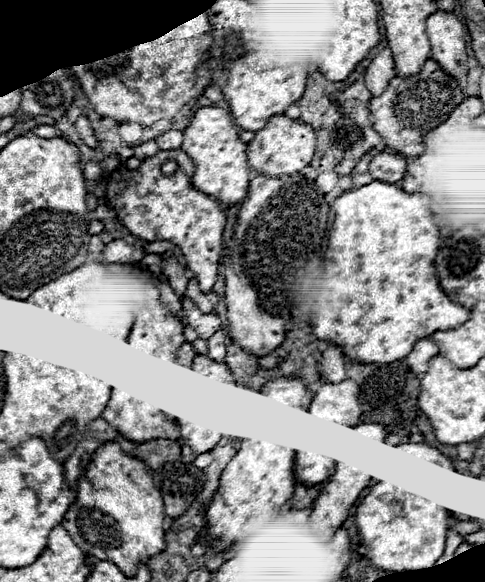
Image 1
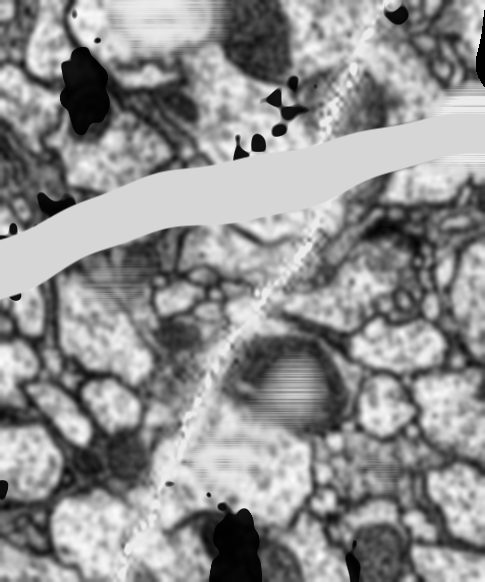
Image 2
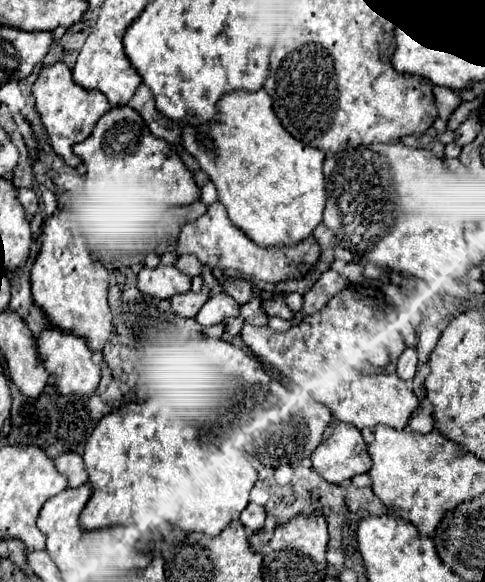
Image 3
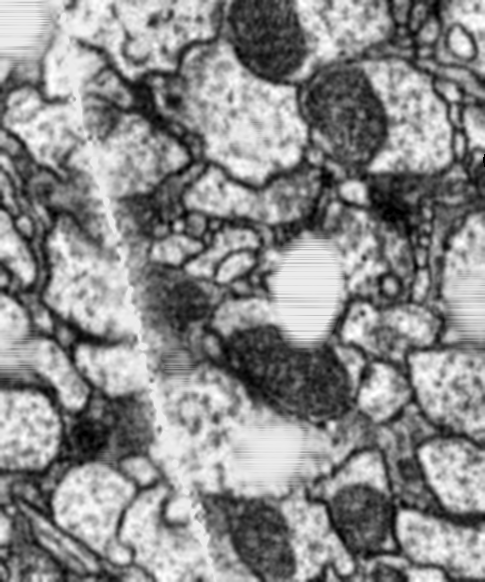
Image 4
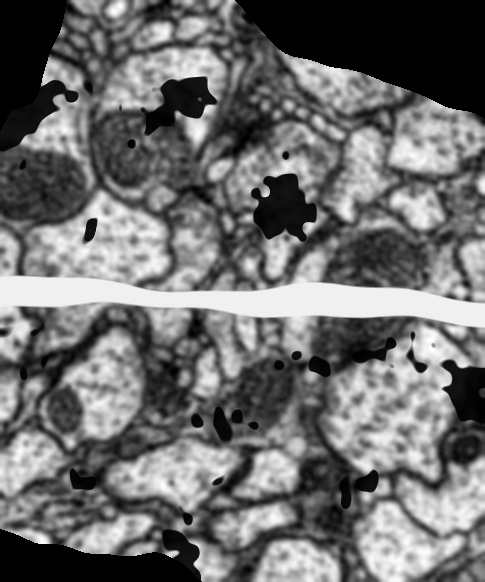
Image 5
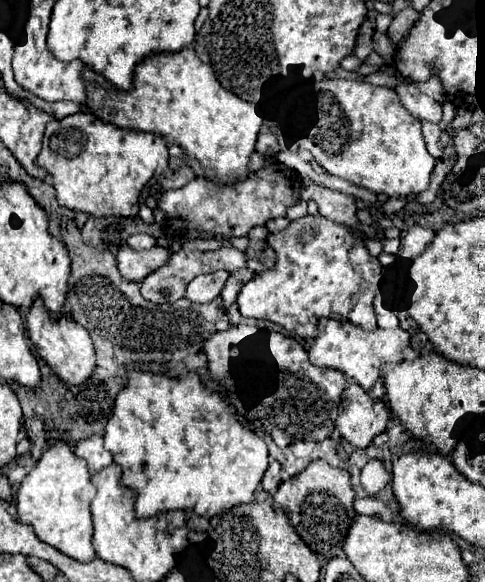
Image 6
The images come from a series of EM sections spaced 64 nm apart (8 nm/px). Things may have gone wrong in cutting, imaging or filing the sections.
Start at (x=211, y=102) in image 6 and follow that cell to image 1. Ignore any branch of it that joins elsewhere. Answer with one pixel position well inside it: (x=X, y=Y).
(x=59, y=373)

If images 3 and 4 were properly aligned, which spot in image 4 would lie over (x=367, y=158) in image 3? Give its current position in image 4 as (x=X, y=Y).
(x=341, y=80)

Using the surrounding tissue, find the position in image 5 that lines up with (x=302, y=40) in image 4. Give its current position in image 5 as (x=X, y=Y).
(x=59, y=158)

